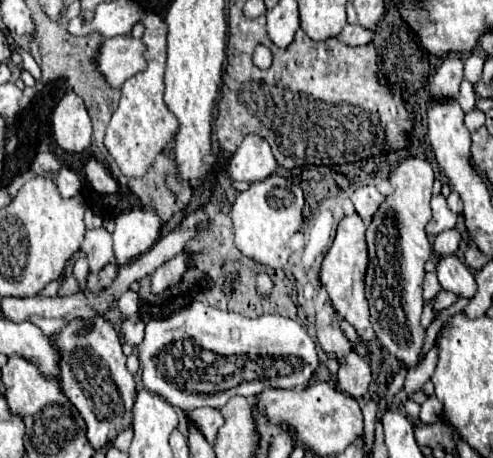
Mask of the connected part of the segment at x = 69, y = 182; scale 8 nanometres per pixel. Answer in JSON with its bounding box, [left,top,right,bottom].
[55,168,81,198]

